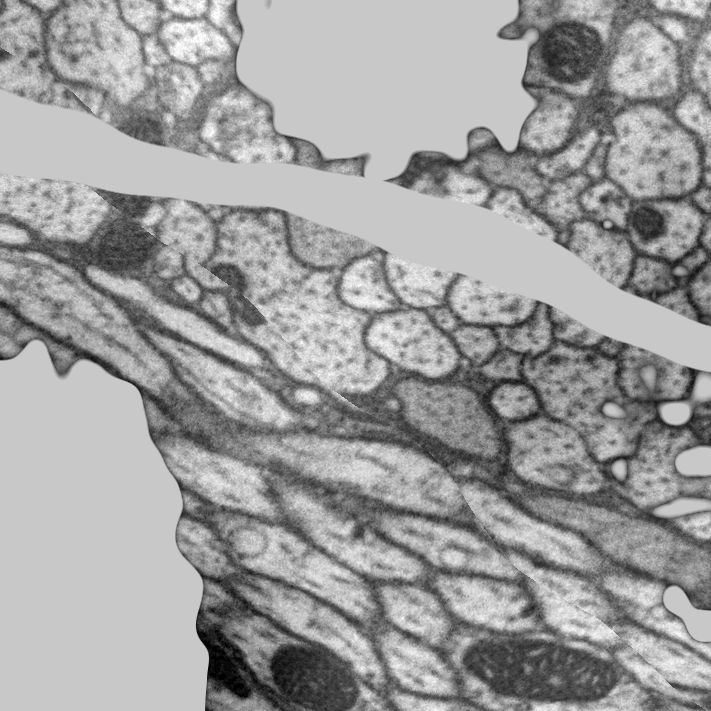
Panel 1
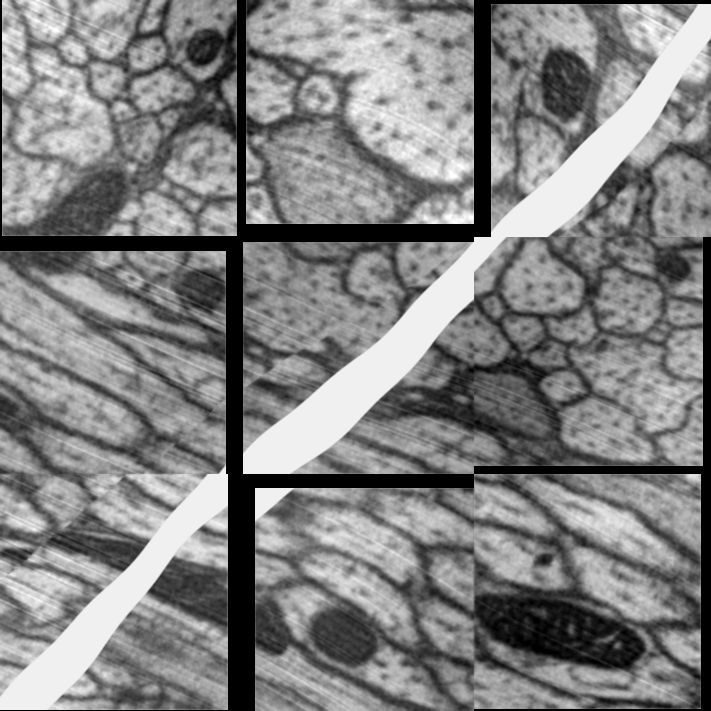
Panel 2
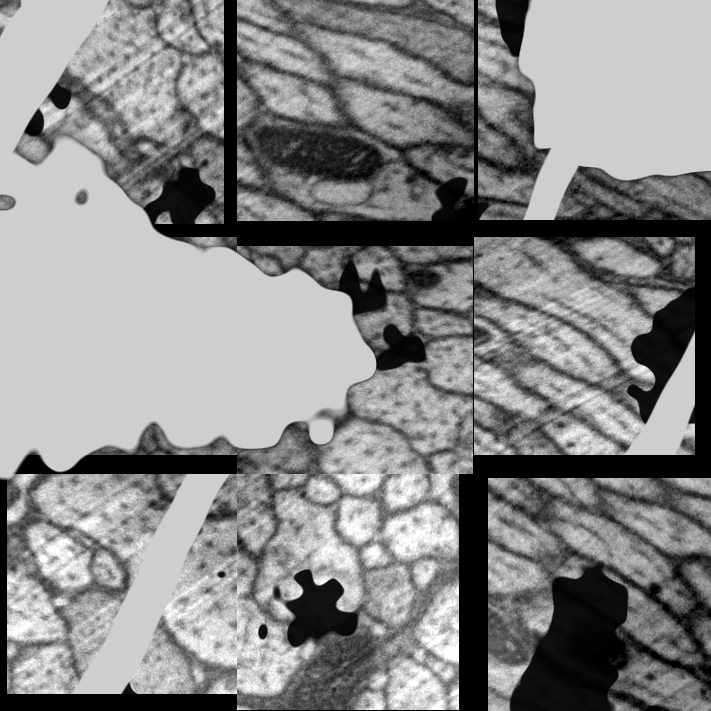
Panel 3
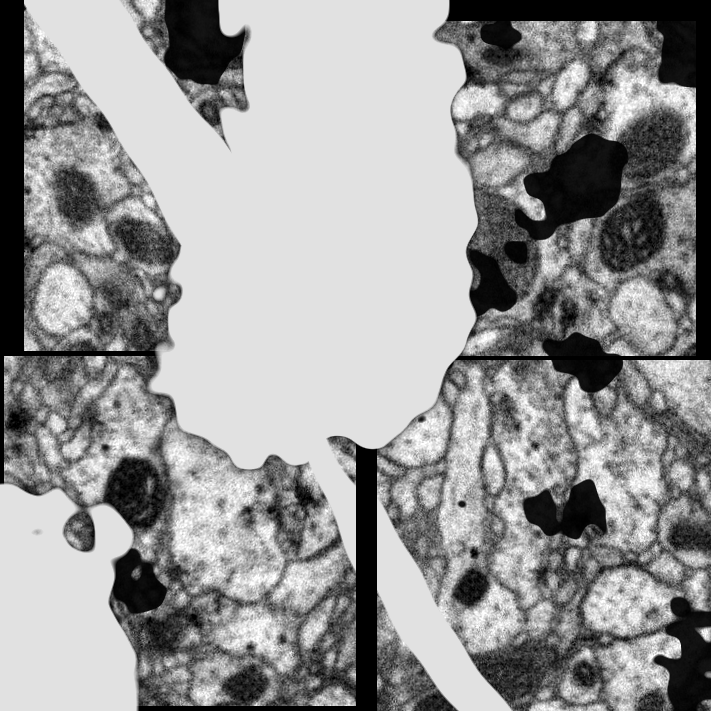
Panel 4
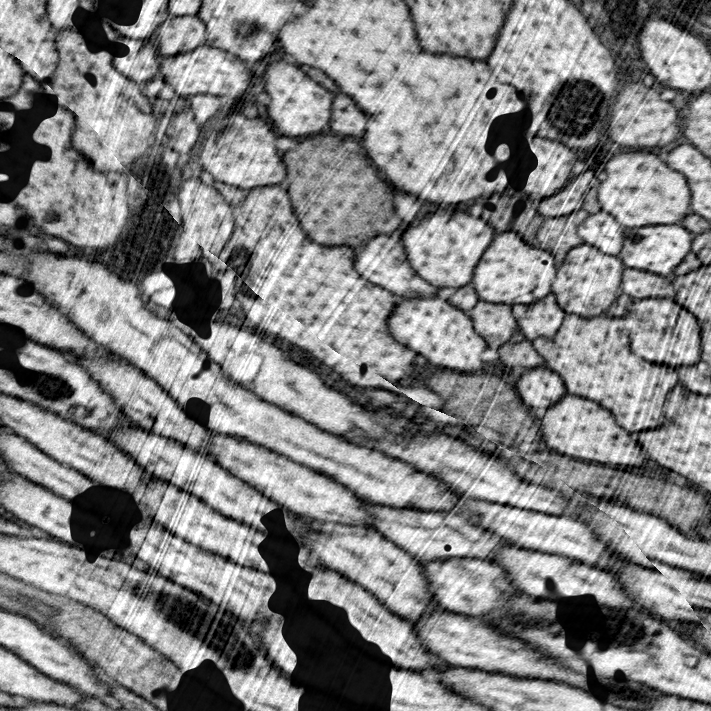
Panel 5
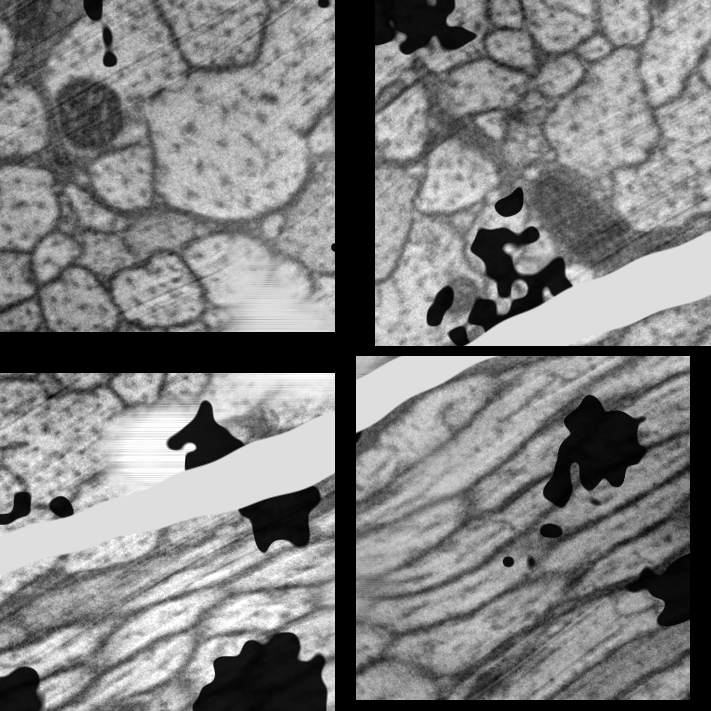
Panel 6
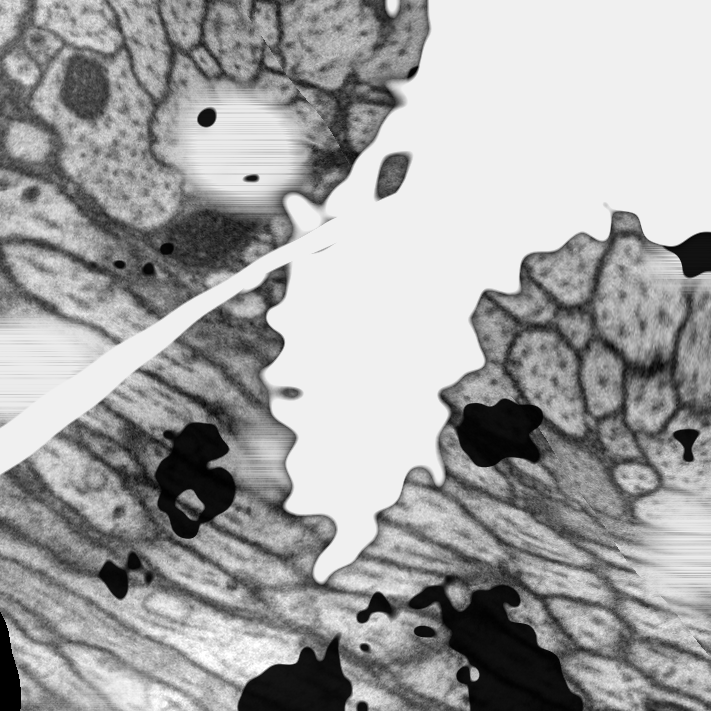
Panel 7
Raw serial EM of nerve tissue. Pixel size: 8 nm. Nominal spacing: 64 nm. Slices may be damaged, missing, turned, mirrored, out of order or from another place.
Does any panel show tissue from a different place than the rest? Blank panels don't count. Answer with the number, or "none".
4

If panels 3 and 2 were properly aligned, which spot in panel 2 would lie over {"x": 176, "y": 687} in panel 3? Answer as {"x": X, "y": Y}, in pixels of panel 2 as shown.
{"x": 372, "y": 210}

